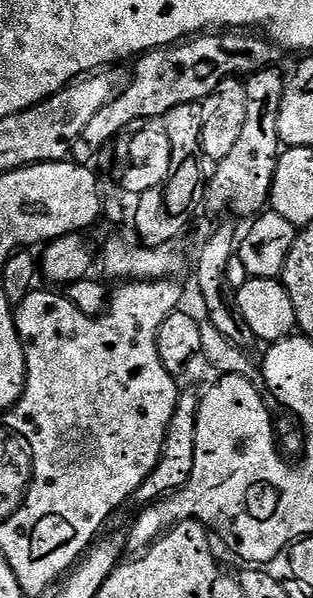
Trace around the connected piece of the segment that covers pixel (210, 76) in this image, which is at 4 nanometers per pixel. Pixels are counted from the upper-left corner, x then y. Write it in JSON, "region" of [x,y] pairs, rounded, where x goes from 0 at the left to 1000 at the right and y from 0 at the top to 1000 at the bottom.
{"region":[[[716,48],[700,55],[642,55],[617,64],[556,72],[546,79],[508,79],[444,94],[431,100],[435,120],[425,122],[422,134],[409,139],[409,147],[387,159],[380,154],[335,179],[313,182],[313,189],[300,189],[300,196],[288,201],[288,209],[275,209],[265,226],[243,234],[236,241],[240,271],[272,276],[291,274],[297,271],[291,266],[393,212],[409,212],[419,206],[441,204],[444,199],[502,197],[498,201],[508,201],[562,177],[575,177],[585,172],[642,171],[665,157],[684,156],[696,142],[706,142],[725,132],[789,129],[818,124],[824,119],[866,114],[879,107],[869,104],[879,102],[882,90],[888,90],[882,74],[843,62],[815,65],[805,59],[815,57],[770,55],[754,48]]]}

